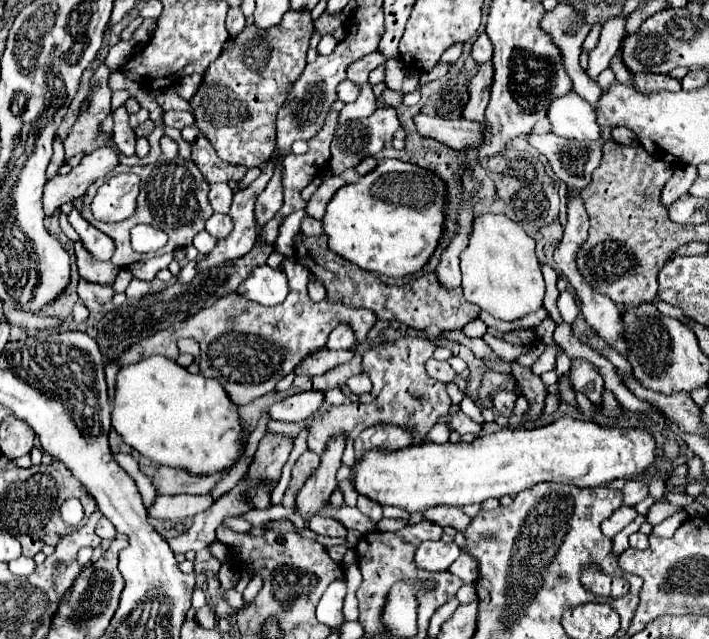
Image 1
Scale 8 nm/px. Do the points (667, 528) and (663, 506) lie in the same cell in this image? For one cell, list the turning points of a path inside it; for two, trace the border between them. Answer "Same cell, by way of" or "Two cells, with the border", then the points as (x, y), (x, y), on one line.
Two cells, with the border (653, 526), (659, 525), (671, 514), (675, 514), (678, 511)

